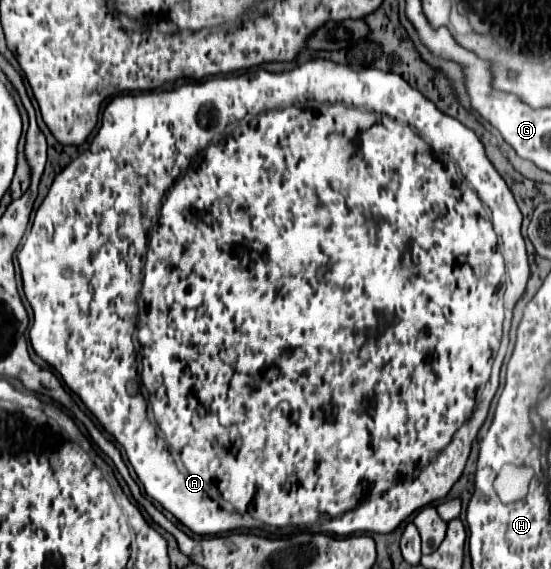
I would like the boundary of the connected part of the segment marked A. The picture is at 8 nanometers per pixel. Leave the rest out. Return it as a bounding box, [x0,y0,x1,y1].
[17,59,530,537]

